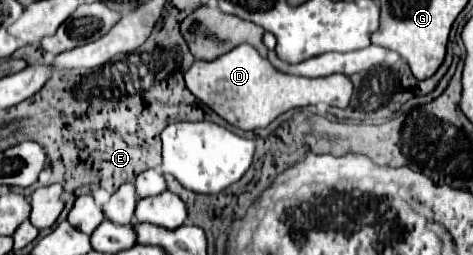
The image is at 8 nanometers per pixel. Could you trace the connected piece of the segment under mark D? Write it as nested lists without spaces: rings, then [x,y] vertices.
[[[238,45],[236,49],[214,61],[196,61],[186,71],[186,87],[196,99],[216,111],[222,119],[244,131],[268,127],[278,115],[294,107],[318,103],[348,107],[352,97],[352,81],[346,75],[338,73],[318,79],[288,75],[274,69],[274,65],[268,59],[260,57],[258,51],[250,45]]]

